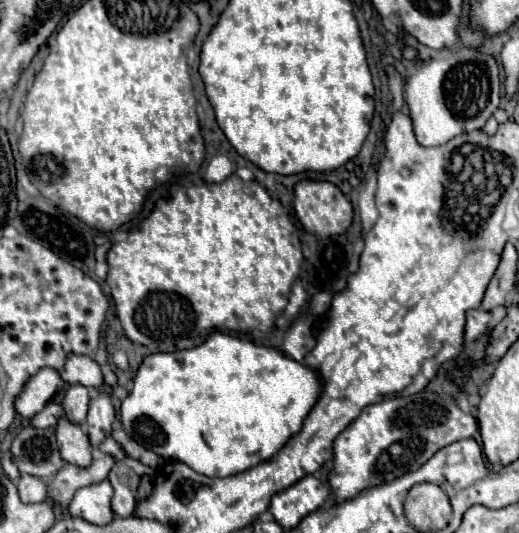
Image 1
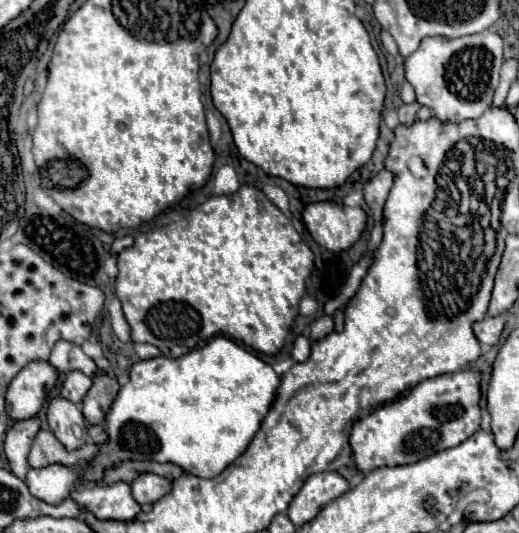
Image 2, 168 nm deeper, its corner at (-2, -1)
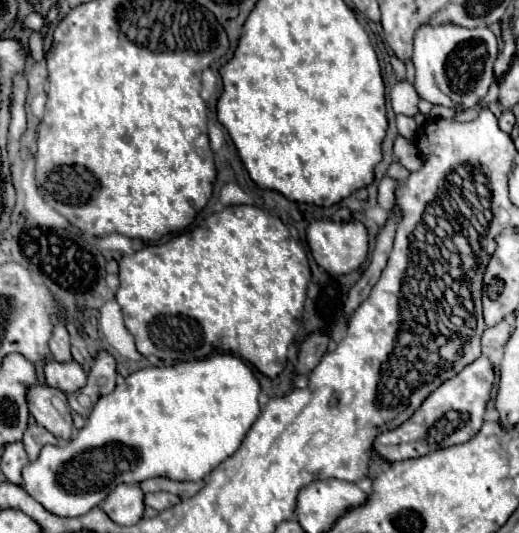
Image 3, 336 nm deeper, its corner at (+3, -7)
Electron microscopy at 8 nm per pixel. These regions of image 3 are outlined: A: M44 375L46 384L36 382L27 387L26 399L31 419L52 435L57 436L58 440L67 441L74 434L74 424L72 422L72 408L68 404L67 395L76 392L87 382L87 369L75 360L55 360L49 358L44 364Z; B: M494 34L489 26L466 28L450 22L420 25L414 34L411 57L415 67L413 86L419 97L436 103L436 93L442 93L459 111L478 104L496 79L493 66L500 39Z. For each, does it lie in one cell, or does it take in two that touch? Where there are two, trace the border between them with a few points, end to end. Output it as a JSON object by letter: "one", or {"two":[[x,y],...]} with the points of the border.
{"A":{"two":[[46,384],[59,388],[66,396]]},"B":"one"}

